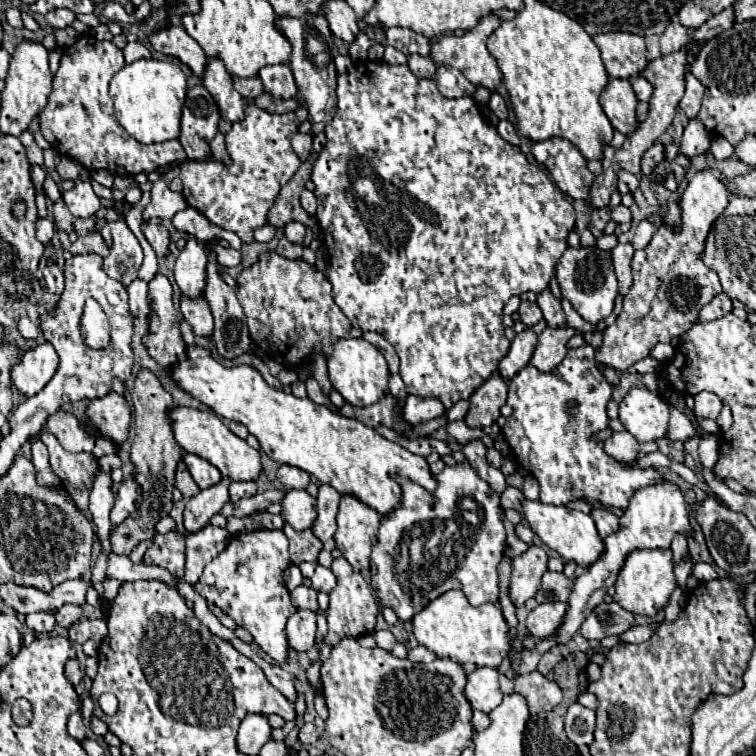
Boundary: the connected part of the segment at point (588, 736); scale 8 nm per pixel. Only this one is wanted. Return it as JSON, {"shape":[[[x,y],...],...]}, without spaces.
{"shape":[[[573,703],[565,715],[565,733],[575,745],[589,745],[595,731],[595,711]]]}

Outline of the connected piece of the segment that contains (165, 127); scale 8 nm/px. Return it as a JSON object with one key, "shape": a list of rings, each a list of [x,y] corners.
{"shape":[[[137,59],[113,75],[109,93],[121,127],[139,143],[161,143],[179,137],[181,107],[187,93],[187,75],[167,59]]]}

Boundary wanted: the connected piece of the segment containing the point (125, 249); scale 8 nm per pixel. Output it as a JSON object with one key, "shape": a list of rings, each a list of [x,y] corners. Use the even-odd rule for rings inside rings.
{"shape":[[[113,221],[105,223],[99,233],[103,235],[107,247],[109,247],[109,257],[103,261],[103,269],[109,277],[121,281],[123,285],[129,285],[131,281],[137,279],[137,271],[143,261],[143,249],[137,241],[137,237],[131,233],[127,223],[123,221]]]}

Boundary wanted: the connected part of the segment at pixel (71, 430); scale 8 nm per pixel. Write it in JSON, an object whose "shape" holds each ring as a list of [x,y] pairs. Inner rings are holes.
{"shape":[[[57,411],[53,417],[49,417],[43,431],[51,431],[53,435],[57,435],[61,445],[71,453],[85,451],[85,453],[91,453],[95,457],[101,457],[101,455],[117,451],[117,445],[113,441],[91,433],[73,415],[63,413],[63,411]]]}

